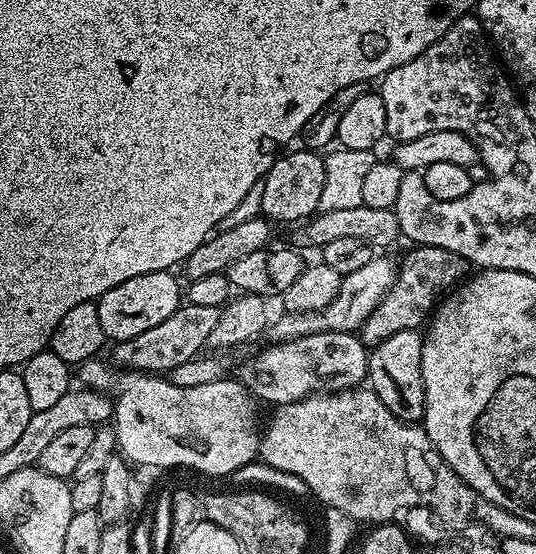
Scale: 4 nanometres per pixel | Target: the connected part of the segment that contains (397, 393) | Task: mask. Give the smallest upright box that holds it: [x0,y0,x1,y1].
[366,329,426,423]

